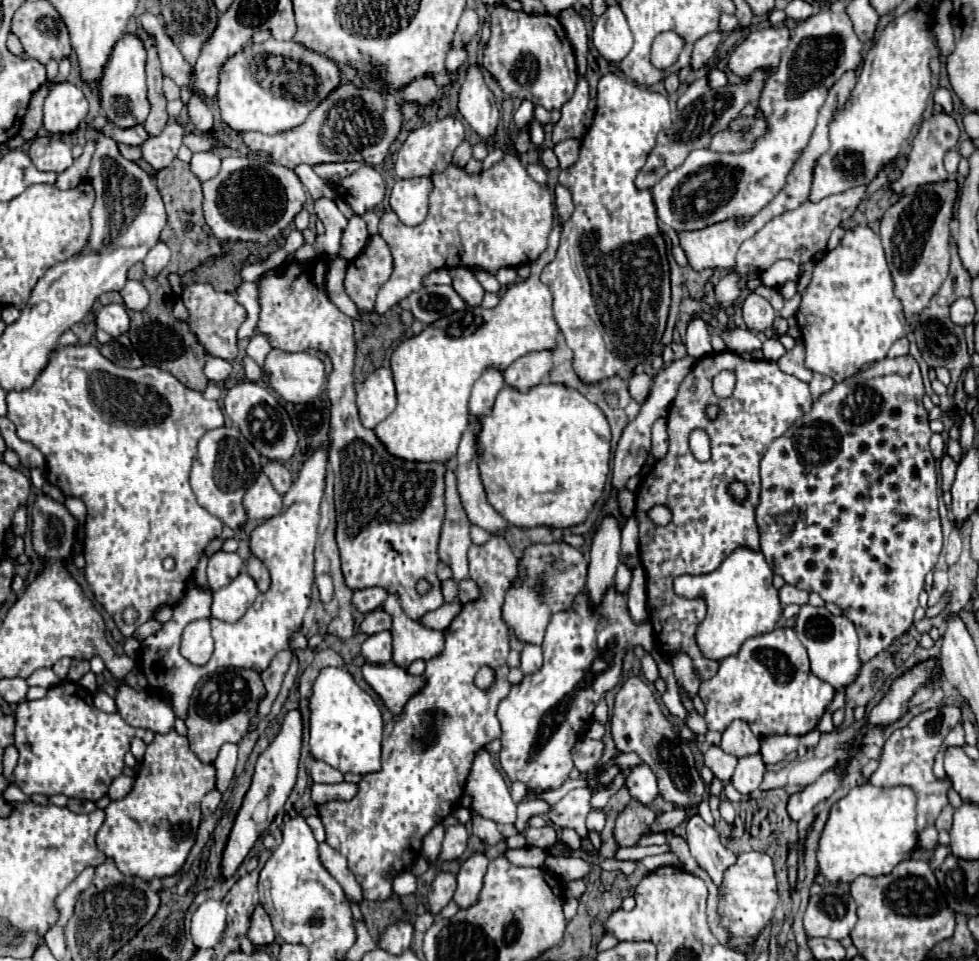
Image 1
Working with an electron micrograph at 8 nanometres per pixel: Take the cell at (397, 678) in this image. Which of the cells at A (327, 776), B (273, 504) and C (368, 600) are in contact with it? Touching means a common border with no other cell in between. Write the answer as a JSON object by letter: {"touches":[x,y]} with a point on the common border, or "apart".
{"A":"apart","B":"apart","C":"apart"}

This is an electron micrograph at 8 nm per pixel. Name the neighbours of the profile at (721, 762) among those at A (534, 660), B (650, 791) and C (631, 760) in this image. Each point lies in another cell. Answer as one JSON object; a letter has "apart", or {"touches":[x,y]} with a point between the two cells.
{"A":"apart","B":"apart","C":"apart"}

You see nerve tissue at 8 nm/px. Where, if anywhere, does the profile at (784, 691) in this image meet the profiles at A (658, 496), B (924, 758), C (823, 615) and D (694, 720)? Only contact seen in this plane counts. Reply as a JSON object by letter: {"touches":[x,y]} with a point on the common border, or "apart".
{"A":{"touches":[714,674]},"B":"apart","C":{"touches":[809,661]},"D":{"touches":[705,722]}}

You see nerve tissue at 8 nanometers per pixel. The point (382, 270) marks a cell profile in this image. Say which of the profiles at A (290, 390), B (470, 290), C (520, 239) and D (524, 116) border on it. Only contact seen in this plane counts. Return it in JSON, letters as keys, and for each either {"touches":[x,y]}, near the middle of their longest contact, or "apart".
{"A":"apart","B":"apart","C":{"touches":[389,275]},"D":"apart"}

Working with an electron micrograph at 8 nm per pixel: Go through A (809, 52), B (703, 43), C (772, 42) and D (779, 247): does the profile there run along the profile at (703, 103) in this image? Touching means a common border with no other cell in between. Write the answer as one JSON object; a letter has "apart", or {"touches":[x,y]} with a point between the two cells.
{"A":{"touches":[679,165]},"B":"apart","C":{"touches":[755,71]},"D":"apart"}

